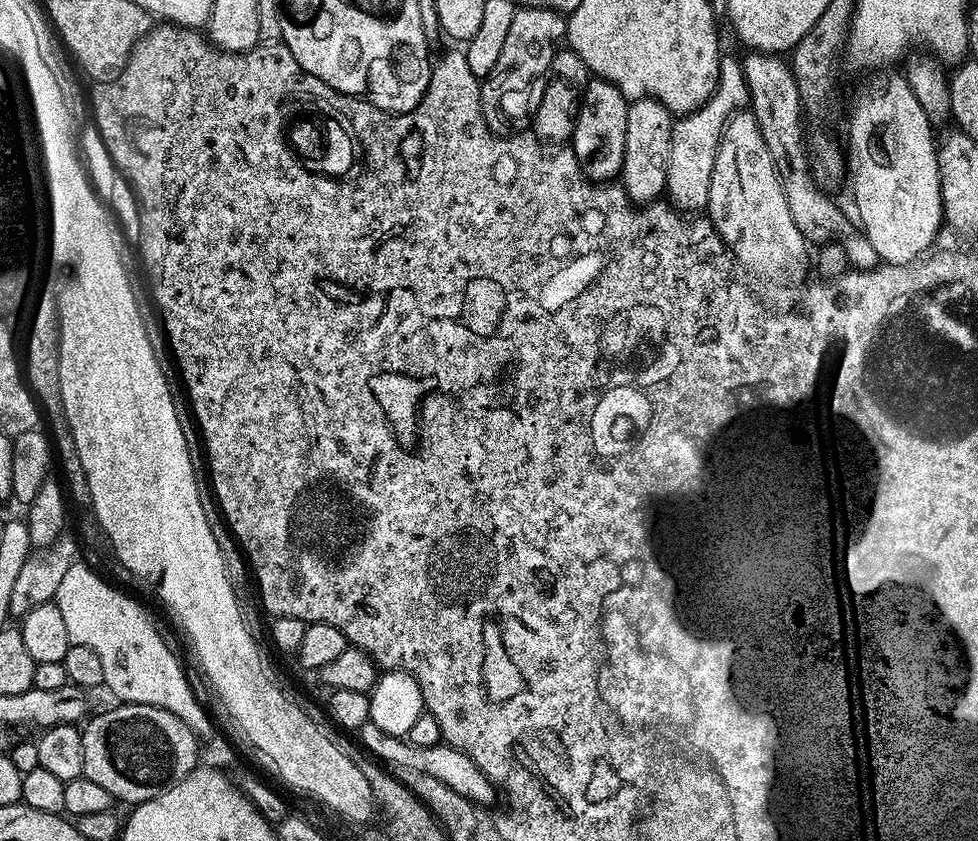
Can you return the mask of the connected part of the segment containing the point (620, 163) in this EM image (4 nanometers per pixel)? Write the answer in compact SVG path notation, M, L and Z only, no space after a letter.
M592 78L584 85L584 97L572 131L570 147L578 158L582 170L593 182L612 182L621 175L624 167L624 139L629 101L610 82Z

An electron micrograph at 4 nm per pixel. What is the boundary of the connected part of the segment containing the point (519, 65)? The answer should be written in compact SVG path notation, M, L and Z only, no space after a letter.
M517 7L506 43L502 45L498 63L494 65L494 70L490 70L488 76L483 77L480 89L480 103L490 131L498 136L510 136L525 131L531 125L532 118L538 110L538 102L542 102L542 94L548 85L552 63L567 35L568 22L565 13L555 12L553 8Z

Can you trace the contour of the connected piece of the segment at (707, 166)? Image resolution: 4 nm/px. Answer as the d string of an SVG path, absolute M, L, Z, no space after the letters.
M728 54L721 55L720 77L716 83L715 94L697 112L679 117L672 125L666 196L681 212L696 214L707 209L710 198L710 174L714 174L714 158L726 122L734 113L748 107L748 87L743 63Z

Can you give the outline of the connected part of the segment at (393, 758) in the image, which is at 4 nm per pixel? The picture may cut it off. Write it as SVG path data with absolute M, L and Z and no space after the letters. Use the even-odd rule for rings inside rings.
M368 721L360 727L358 739L375 759L383 763L390 763L390 766L407 766L418 768L430 776L440 779L442 783L472 803L480 805L488 804L494 798L495 785L489 780L483 771L477 767L476 763L464 752L458 751L449 744L437 744L430 747L418 748L396 736L388 736L380 730L376 724ZM386 761L386 762L385 762Z

